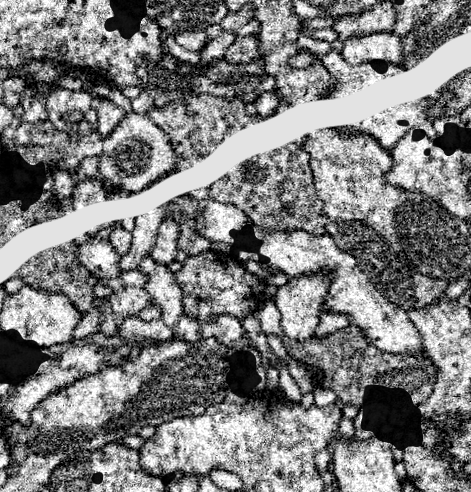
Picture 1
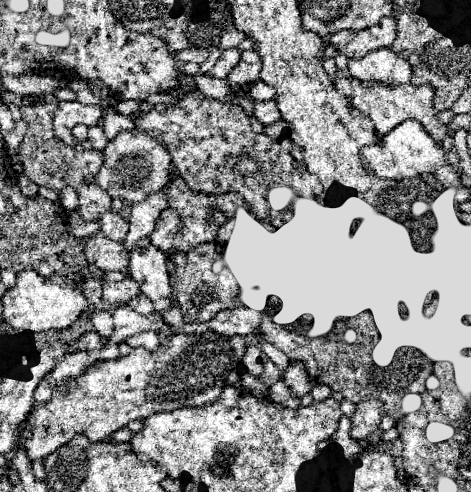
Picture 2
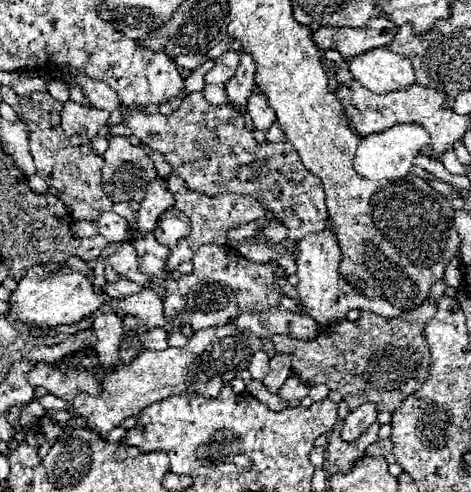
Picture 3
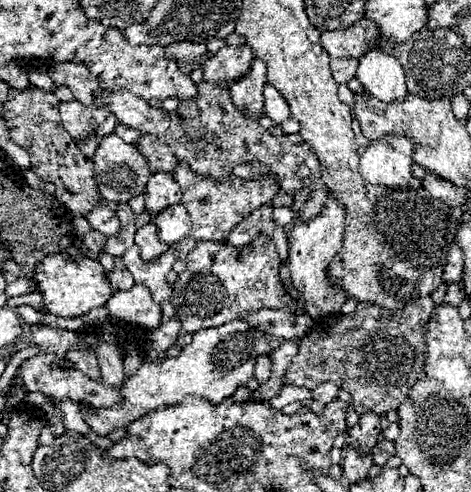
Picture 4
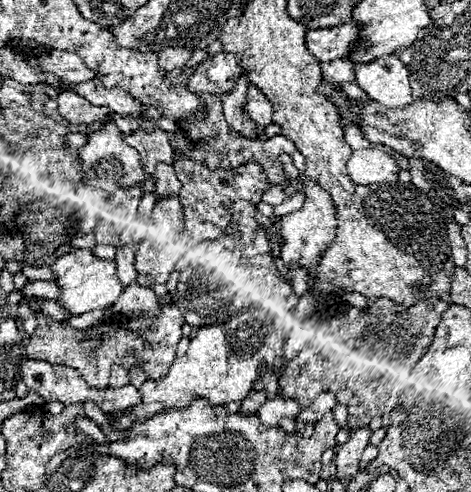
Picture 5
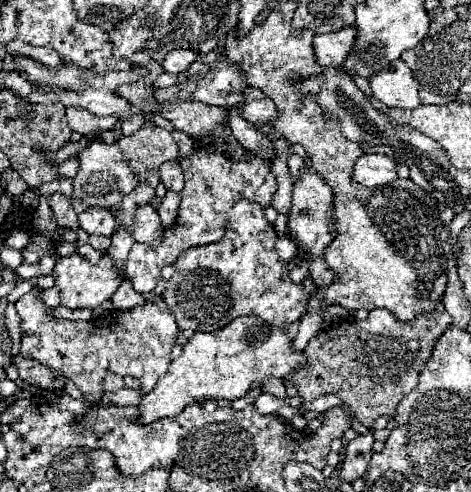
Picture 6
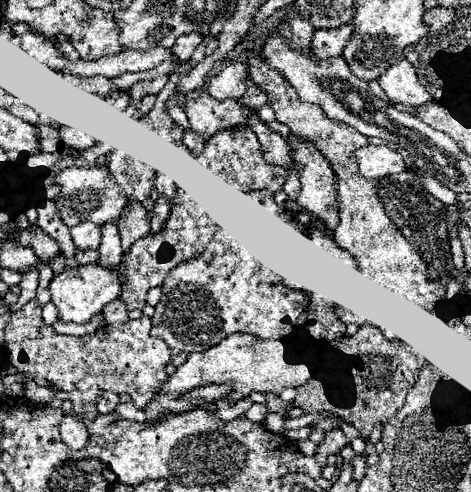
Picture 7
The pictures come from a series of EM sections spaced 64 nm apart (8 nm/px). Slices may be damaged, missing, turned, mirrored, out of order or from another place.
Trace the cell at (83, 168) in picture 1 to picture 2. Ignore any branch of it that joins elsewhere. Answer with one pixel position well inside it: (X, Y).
(69, 200)

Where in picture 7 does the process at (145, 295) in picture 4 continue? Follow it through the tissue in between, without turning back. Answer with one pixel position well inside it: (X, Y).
(116, 314)

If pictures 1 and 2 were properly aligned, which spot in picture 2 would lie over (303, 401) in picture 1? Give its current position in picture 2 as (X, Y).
(299, 393)

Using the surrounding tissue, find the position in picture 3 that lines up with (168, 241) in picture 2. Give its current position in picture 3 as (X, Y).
(172, 244)

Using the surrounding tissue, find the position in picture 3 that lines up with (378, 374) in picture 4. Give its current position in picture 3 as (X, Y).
(377, 377)

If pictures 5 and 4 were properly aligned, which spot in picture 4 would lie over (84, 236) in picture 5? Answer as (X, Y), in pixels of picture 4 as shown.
(78, 239)

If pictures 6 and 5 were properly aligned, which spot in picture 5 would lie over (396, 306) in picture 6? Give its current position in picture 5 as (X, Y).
(399, 296)

